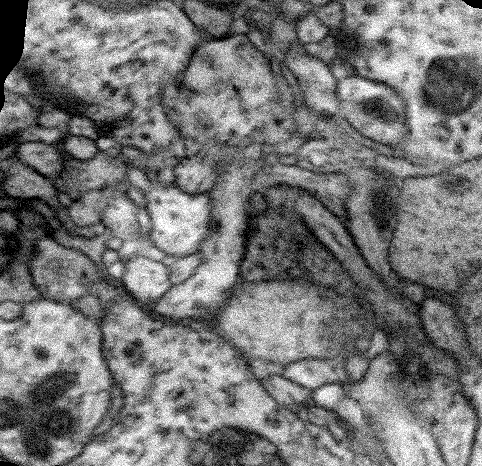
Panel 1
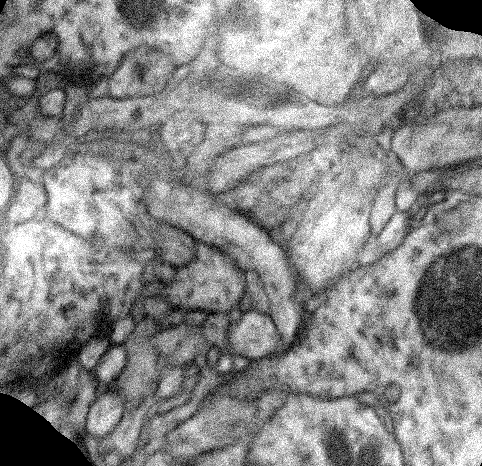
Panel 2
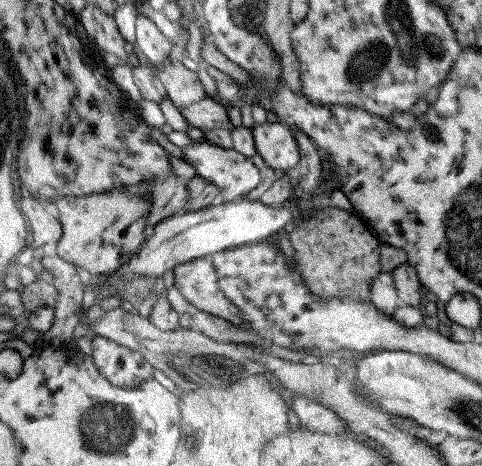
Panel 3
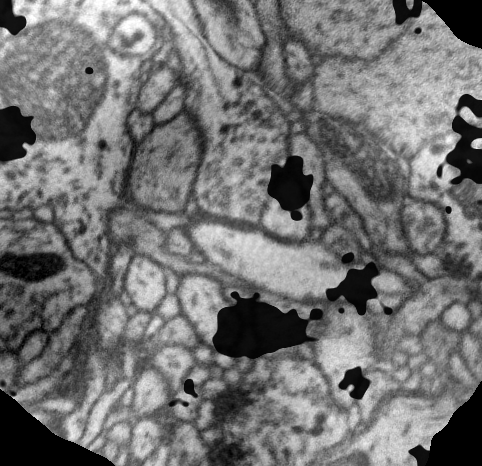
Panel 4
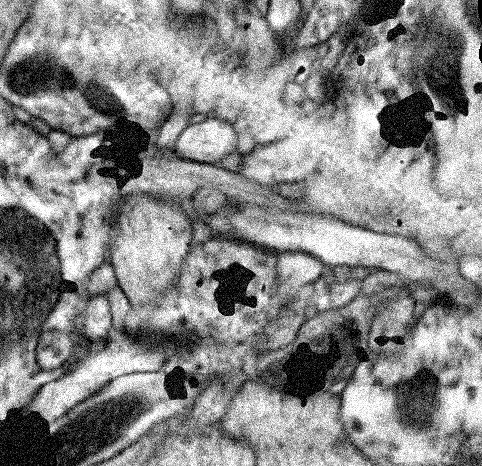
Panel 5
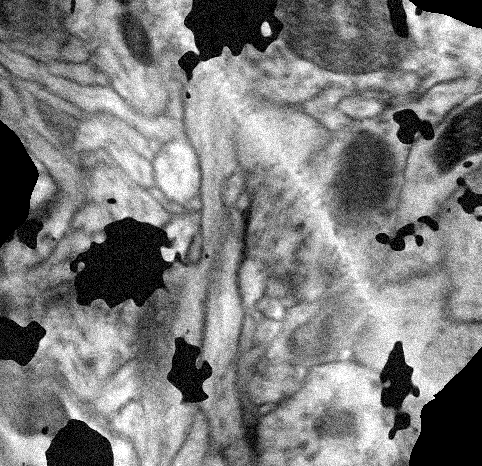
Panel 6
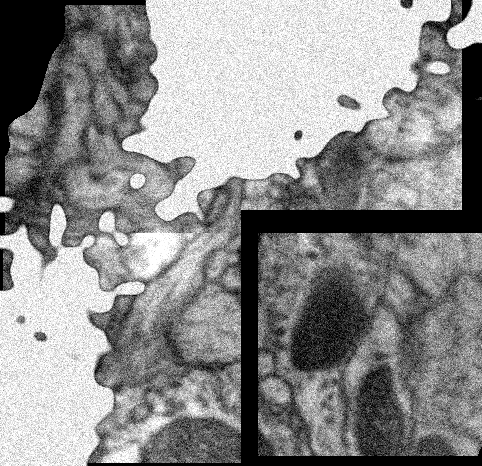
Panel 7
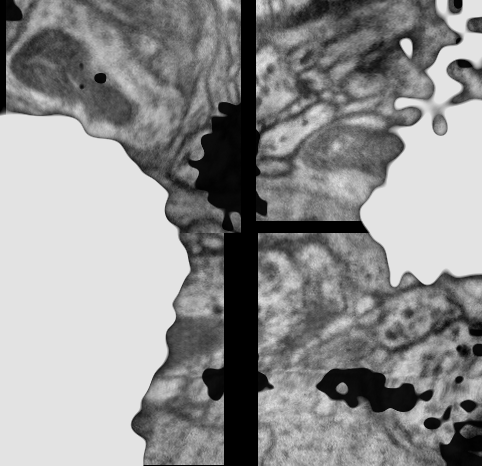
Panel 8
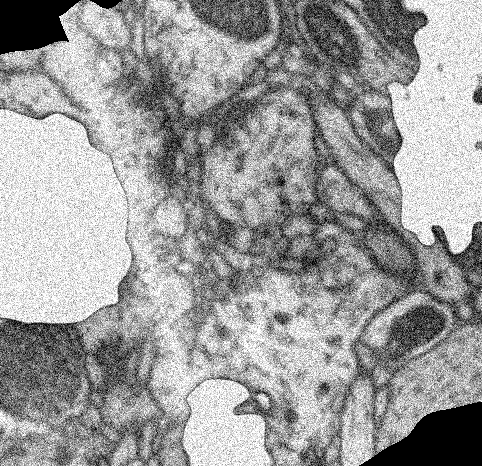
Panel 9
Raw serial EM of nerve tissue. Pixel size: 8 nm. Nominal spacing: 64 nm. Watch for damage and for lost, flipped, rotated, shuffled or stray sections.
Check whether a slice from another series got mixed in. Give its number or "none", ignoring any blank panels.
9

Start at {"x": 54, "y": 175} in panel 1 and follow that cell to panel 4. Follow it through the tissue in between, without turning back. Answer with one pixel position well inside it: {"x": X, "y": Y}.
{"x": 145, "y": 436}

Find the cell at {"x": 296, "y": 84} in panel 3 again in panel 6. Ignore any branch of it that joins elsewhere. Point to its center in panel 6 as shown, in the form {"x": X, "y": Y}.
{"x": 87, "y": 74}

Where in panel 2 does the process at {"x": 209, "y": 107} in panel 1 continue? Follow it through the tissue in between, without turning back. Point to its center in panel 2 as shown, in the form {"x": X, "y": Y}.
{"x": 99, "y": 200}

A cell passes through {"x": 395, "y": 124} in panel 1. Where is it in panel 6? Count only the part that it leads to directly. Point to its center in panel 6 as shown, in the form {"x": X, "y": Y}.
{"x": 278, "y": 382}

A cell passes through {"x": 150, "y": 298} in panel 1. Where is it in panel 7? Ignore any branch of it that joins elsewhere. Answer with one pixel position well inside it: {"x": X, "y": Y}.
{"x": 152, "y": 247}

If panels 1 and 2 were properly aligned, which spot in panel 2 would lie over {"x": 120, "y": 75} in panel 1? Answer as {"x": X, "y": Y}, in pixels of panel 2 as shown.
{"x": 59, "y": 294}

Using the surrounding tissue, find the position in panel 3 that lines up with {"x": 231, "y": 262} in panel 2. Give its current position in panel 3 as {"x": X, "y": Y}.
{"x": 246, "y": 199}

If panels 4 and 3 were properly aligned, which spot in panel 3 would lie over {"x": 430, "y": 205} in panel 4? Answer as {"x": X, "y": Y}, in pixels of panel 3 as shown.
{"x": 131, "y": 378}

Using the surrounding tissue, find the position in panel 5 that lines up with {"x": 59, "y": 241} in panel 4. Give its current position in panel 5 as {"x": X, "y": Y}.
{"x": 95, "y": 125}

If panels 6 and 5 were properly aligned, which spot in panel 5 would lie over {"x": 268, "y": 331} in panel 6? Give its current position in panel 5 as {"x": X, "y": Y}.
{"x": 343, "y": 294}

